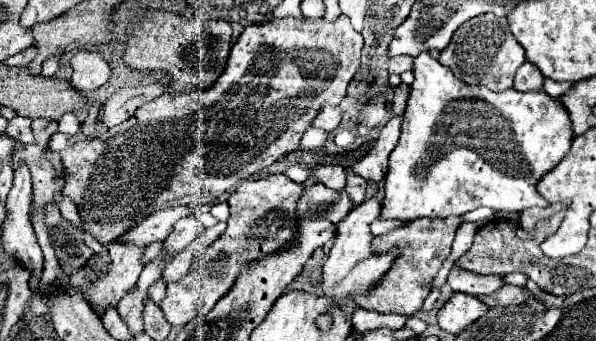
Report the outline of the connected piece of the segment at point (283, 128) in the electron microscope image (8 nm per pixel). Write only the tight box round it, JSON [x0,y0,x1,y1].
[51,17,363,245]

